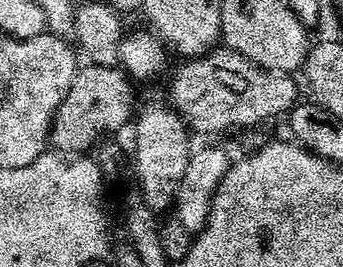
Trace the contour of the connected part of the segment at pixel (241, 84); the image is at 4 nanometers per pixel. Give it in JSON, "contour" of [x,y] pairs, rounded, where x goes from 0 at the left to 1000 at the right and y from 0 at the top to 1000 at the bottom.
{"contour":[[[624,184],[606,206],[525,243],[493,311],[490,382],[566,494],[633,506],[641,491],[749,476],[805,431],[828,434],[872,371],[851,277],[773,266],[665,184]]]}

